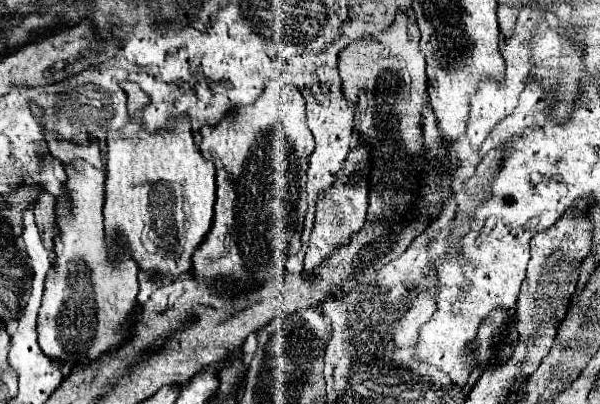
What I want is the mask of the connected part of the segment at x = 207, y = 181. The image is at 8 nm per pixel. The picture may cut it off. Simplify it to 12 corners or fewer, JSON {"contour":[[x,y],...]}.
{"contour":[[187,115],[107,137],[103,215],[151,277],[187,273],[213,223],[215,167]]}

